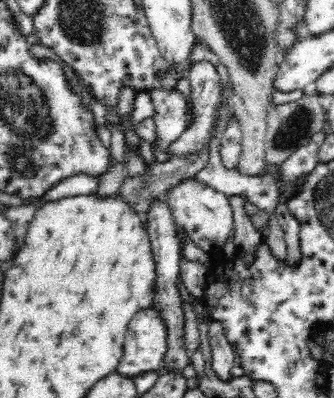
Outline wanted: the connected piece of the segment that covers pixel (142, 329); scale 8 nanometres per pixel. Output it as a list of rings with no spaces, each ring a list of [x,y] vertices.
[[[151,308],[139,311],[130,320],[123,356],[115,373],[133,379],[163,366],[167,331],[164,322]]]

